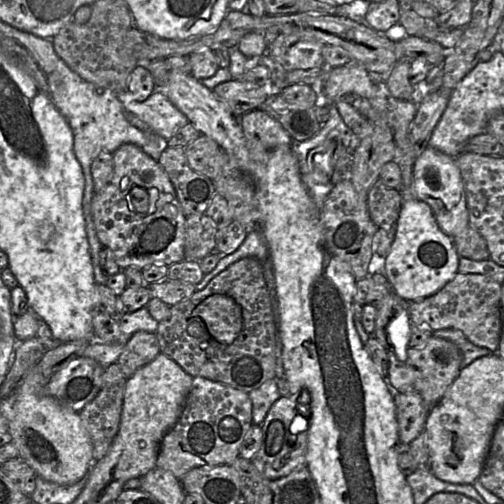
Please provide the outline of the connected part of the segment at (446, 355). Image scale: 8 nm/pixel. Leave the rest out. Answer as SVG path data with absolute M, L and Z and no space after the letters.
M430 336L424 346L408 347L407 358L405 361L400 361L394 353L394 347L392 351L388 352L389 368L387 378L391 385L396 388L400 393L417 392L421 395L425 401L427 407L432 408L435 406L446 393L447 389L458 377L461 371L462 352L454 343L434 336Z

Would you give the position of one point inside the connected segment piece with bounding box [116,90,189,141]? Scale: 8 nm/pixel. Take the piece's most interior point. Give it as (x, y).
(164, 119)

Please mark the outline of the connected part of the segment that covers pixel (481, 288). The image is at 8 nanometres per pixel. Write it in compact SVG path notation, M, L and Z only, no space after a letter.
M458 272L437 293L406 303L406 311L410 324L425 327L431 332L448 328L460 330L476 346L493 352L499 347L503 331L502 285L486 275Z

